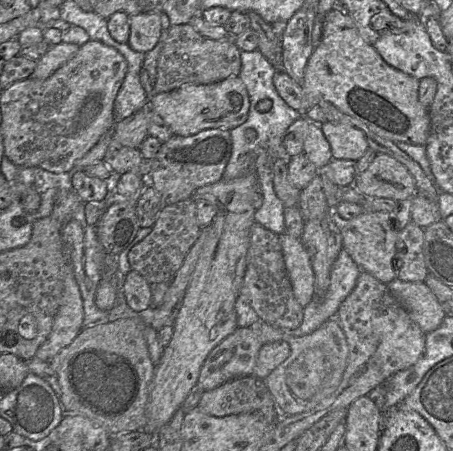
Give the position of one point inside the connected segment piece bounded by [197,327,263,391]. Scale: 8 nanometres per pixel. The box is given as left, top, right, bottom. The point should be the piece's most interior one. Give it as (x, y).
(235, 356)

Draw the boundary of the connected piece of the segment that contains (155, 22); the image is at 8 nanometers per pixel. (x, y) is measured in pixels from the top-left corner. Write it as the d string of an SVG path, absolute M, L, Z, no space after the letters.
M145 12L129 16L128 45L135 51L146 53L160 40L162 26L160 13Z

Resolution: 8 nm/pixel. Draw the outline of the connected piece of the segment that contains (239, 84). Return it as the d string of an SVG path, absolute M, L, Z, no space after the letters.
M231 76L211 84L185 84L169 92L158 93L149 99L148 107L165 121L174 136L190 136L212 128L230 131L243 124L248 117L250 99L241 78L239 76Z

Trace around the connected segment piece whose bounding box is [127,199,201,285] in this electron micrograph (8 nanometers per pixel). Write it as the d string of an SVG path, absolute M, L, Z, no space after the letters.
M192 199L162 206L151 232L128 253L131 270L138 272L149 285L170 283L185 256L196 242L201 227L196 218L196 202Z

